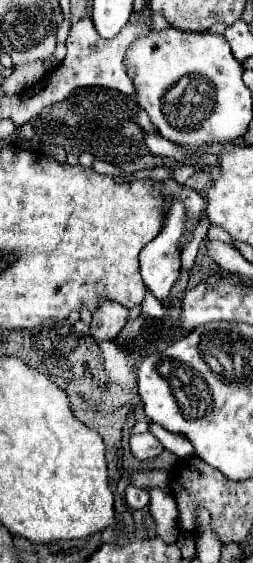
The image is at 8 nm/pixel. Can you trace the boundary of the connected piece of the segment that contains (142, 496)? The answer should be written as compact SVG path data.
M128 485L128 489L126 489L126 503L132 509L146 509L148 503L150 503L150 495L144 489Z

